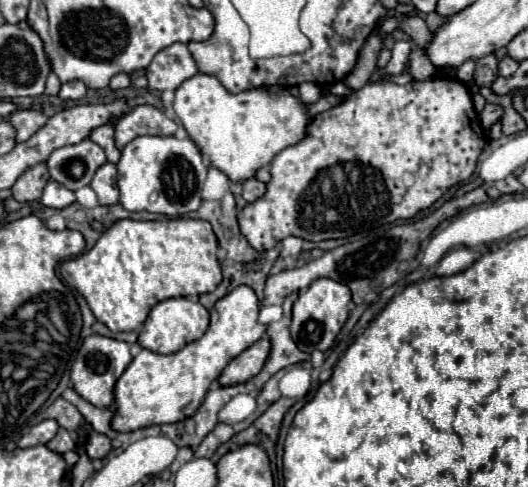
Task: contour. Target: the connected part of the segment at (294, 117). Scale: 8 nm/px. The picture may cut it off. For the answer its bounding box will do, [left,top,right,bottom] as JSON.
[173,73,309,183]

